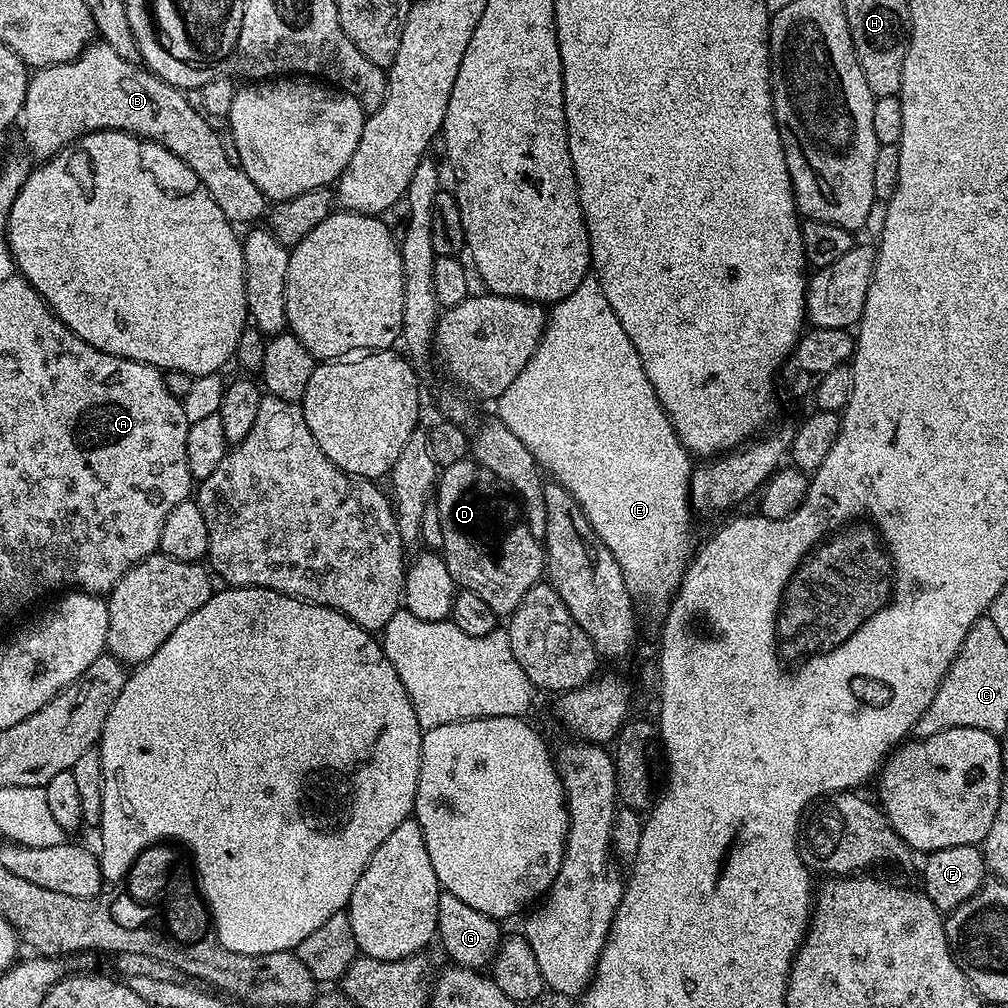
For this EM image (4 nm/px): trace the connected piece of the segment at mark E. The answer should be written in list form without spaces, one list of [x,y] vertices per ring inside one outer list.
[[[595,275],[585,276],[574,294],[551,305],[544,333],[530,362],[495,400],[494,408],[495,415],[518,437],[518,442],[534,454],[541,469],[574,494],[590,526],[614,554],[633,597],[641,596],[648,604],[667,605],[694,555],[694,543],[688,533],[688,482],[693,465],[688,464],[687,455],[676,456],[676,448],[681,447],[678,434],[664,413],[654,386],[650,386],[650,378],[646,378],[634,342],[626,338],[626,330],[622,330],[618,314],[610,310],[610,302],[606,302]]]

